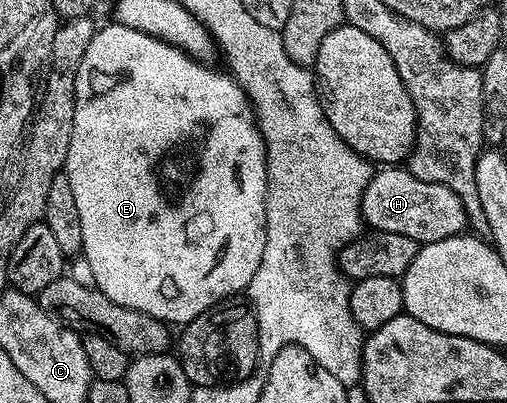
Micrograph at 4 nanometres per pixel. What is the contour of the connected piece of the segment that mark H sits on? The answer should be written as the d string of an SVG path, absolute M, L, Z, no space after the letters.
M385 165L374 170L361 198L361 217L366 228L383 233L401 233L418 243L434 243L455 237L466 230L463 201L447 185L419 181L404 166Z

